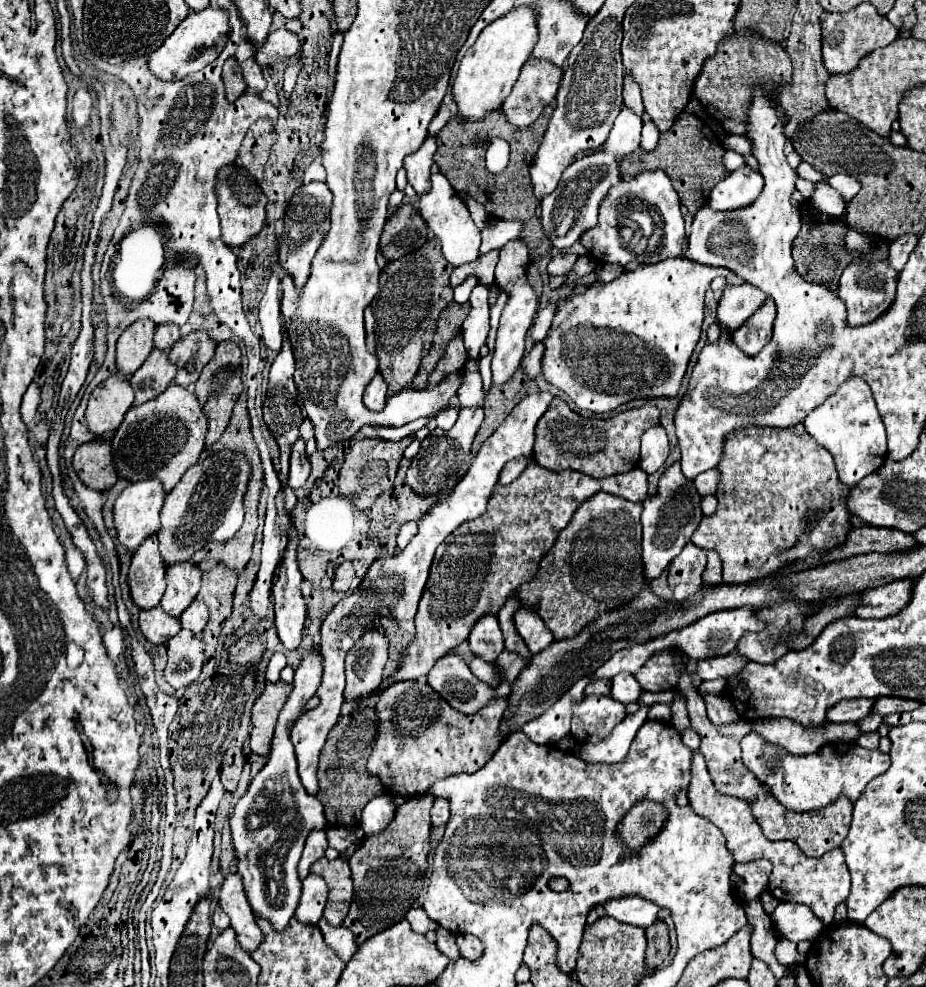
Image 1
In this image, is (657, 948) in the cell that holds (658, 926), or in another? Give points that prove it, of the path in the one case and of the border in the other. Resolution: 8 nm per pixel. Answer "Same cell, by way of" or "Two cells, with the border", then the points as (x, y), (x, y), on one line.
Same cell, by way of (659, 937)

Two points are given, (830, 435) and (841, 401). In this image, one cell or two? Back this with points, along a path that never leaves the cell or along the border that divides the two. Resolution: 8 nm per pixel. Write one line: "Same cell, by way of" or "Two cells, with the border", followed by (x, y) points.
Same cell, by way of (839, 421)

